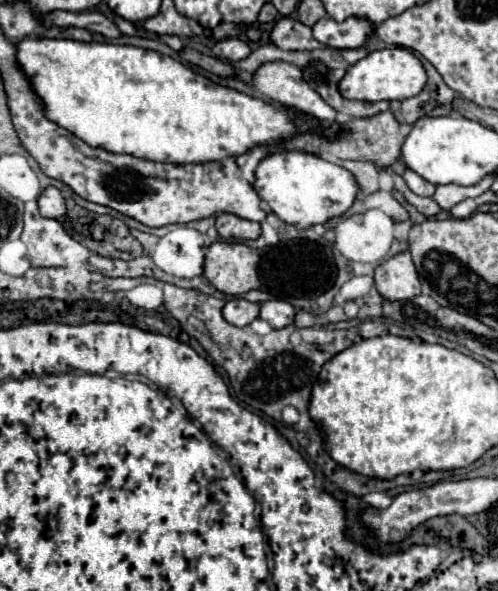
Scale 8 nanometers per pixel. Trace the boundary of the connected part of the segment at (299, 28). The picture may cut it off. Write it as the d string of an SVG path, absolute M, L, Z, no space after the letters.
M282 18L272 30L272 42L284 50L316 50L326 48L312 36L312 30L298 20Z

